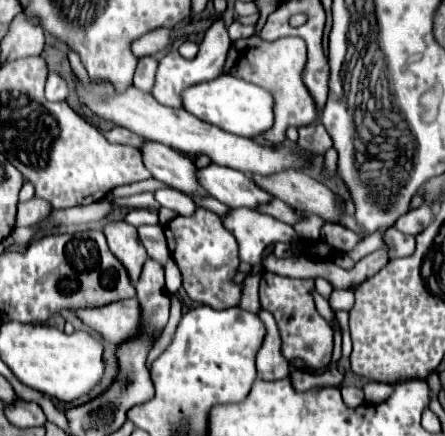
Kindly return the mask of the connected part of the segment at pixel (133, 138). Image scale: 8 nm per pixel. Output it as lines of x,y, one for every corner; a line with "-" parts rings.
115,126
115,128
107,130
107,132
103,132
103,136
105,136
109,142
115,142
115,144
129,144
129,146
135,146
135,148
139,148
139,146
145,142
145,138
133,134
133,132
127,130
127,128
121,128
121,126

